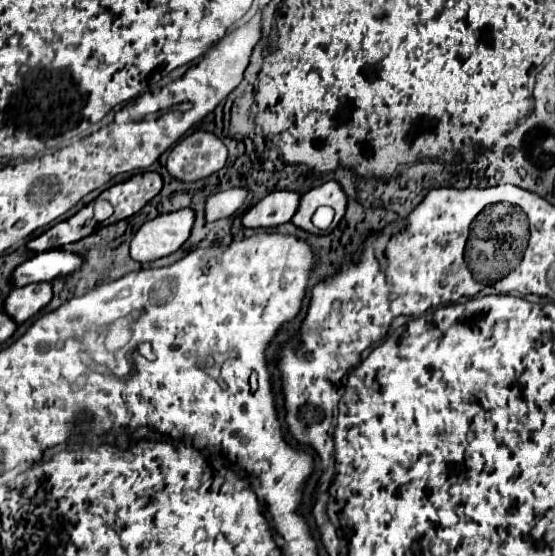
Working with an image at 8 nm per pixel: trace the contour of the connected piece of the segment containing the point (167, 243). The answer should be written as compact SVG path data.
M180 209L146 221L130 241L132 259L146 263L166 257L182 247L194 223L194 211Z

